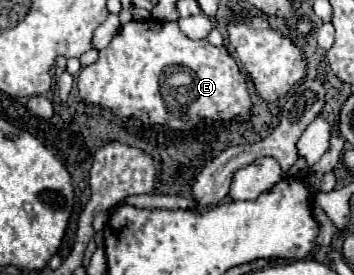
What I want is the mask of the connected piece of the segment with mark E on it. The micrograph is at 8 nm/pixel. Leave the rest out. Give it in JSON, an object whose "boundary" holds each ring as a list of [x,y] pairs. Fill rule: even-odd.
{"boundary":[[[153,18],[139,22],[133,20],[121,26],[109,46],[99,52],[99,60],[81,68],[77,86],[85,102],[111,108],[117,116],[149,118],[149,122],[167,124],[173,126],[173,130],[191,130],[203,118],[207,122],[223,124],[225,120],[233,120],[237,116],[247,118],[251,114],[251,96],[247,92],[245,78],[225,46],[213,46],[209,40],[191,40],[179,30],[177,22],[161,22]]]}

